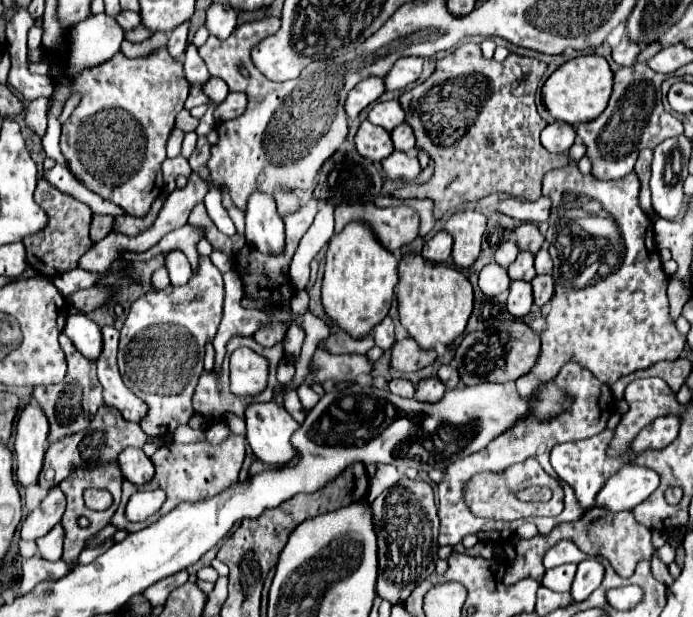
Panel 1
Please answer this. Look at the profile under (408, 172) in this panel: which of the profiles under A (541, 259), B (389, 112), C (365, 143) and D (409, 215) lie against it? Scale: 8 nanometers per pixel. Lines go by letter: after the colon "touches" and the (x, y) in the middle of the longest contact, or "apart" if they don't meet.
A: apart
B: apart
C: touches (387, 156)
D: apart

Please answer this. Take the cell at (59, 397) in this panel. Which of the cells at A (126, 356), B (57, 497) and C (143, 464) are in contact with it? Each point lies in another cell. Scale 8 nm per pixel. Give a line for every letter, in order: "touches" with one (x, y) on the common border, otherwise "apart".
A: apart
B: apart
C: apart

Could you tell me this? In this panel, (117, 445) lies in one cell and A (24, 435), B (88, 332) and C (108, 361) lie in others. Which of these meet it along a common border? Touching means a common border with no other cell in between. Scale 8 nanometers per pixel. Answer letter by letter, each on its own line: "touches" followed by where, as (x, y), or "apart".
A: touches (42, 464)
B: apart
C: touches (121, 414)

